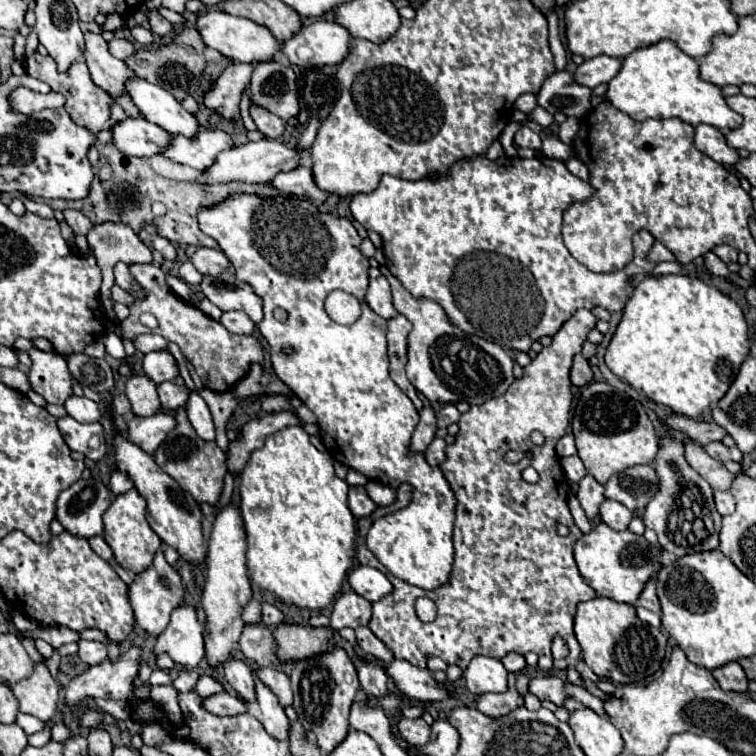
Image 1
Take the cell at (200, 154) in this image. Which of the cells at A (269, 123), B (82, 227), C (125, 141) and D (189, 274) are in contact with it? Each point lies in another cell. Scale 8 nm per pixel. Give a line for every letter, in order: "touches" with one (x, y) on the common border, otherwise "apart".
A: apart
B: apart
C: touches (166, 144)
D: apart

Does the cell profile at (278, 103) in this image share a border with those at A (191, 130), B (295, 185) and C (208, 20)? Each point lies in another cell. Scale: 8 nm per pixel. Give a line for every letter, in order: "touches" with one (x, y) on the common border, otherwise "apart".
A: apart
B: apart
C: touches (268, 59)

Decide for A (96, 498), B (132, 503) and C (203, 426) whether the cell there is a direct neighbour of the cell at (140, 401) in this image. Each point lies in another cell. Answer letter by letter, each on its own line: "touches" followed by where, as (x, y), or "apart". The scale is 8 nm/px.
A: apart
B: apart
C: apart

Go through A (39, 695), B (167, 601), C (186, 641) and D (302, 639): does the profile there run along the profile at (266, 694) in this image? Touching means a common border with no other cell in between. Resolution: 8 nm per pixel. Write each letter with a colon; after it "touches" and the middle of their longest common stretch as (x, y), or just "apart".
A: apart
B: apart
C: apart
D: apart

